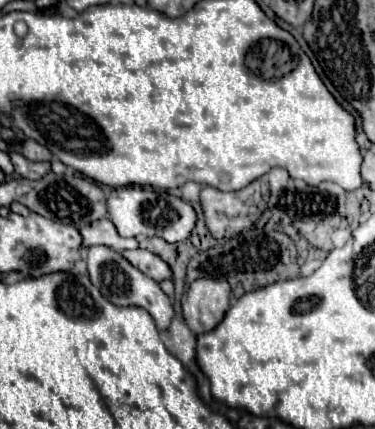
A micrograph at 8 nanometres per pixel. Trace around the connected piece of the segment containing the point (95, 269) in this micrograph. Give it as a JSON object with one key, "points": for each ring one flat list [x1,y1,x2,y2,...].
{"points":[[102,245,90,247,88,249,88,273,90,273,92,285,96,285,100,289,100,293,110,303,114,303,114,305,138,305,152,315,158,329,168,329,168,325,174,317,174,307,172,307,170,299,162,293,160,285,154,279,150,279,148,275,138,271,134,265,130,265,130,261,122,257,122,253,114,251,112,247,102,247]]}

